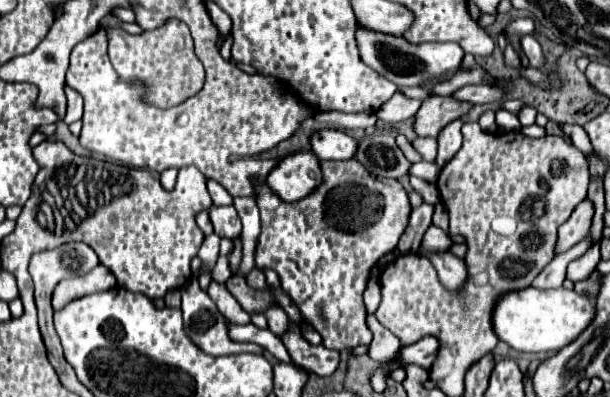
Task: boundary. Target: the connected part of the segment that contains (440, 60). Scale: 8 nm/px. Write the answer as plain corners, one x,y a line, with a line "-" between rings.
358,28
356,40
358,40
362,62
368,64
370,68
374,68
376,72
380,72
382,76
386,76
390,82
398,84
398,88
402,88
402,86
420,86
422,82
428,82
432,86
432,82
436,78
456,70
462,62
462,48
458,44
452,44
452,42
444,42
444,44
442,42
410,44
400,36
370,32
370,30
364,30
364,28

